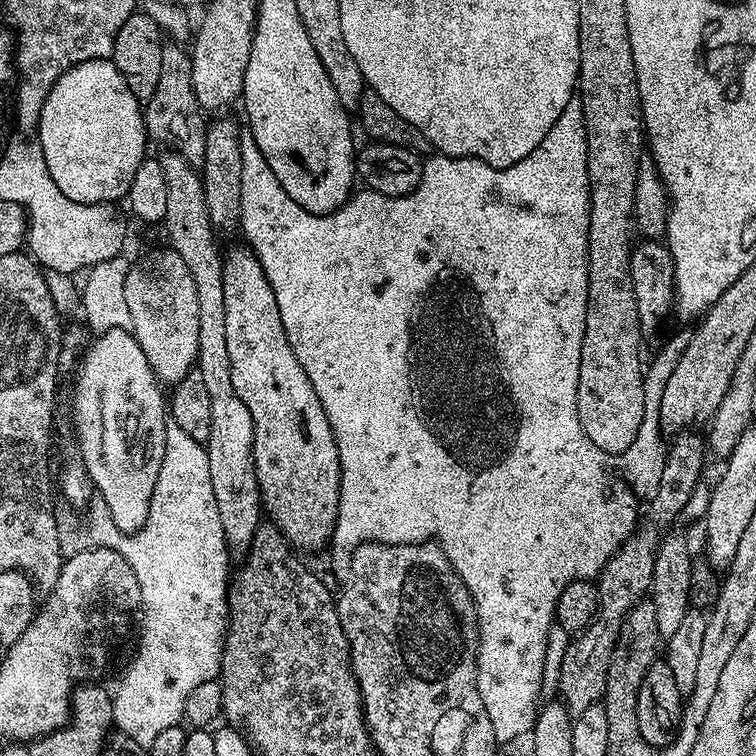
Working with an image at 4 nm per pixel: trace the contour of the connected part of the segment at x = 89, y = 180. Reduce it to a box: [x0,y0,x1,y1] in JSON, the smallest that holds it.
[36,59,148,205]

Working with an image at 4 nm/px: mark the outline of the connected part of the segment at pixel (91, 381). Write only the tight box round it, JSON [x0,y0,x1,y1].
[76,328,167,534]

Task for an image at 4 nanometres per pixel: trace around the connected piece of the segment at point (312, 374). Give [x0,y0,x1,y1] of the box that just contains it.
[239,94,689,745]

